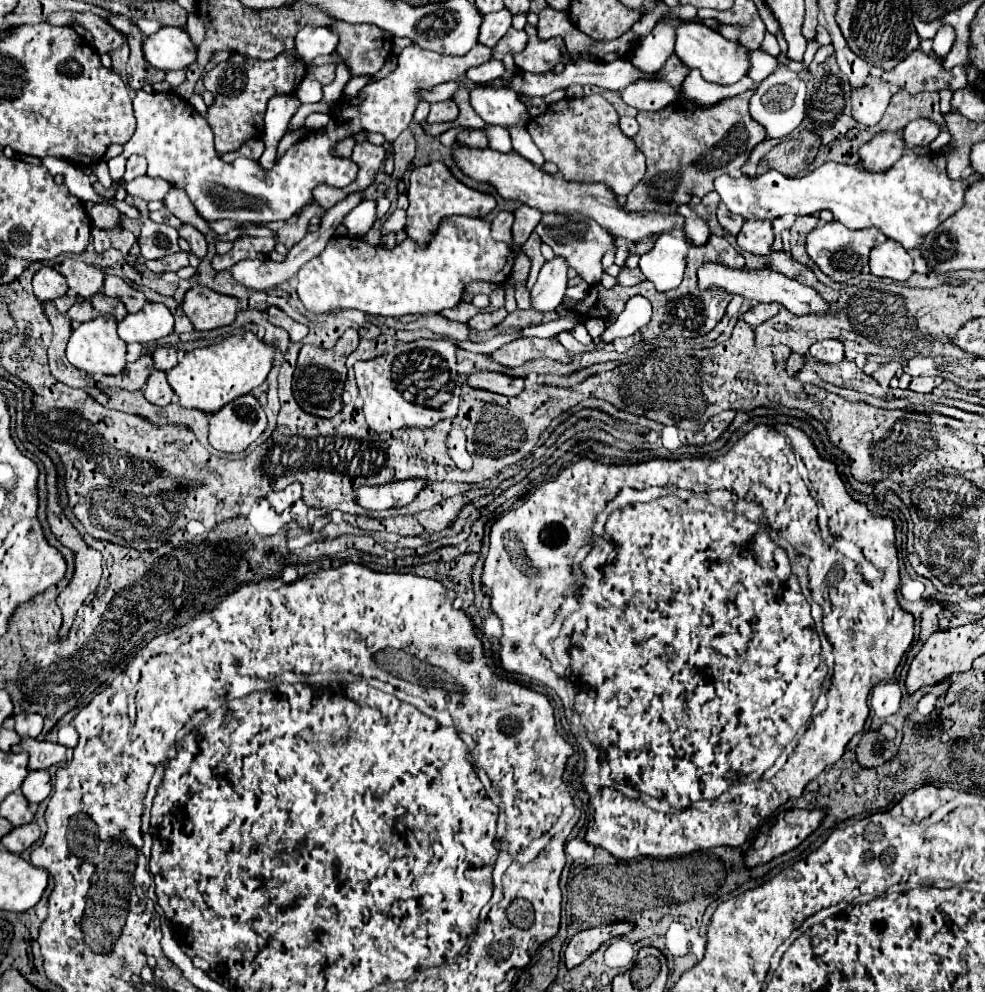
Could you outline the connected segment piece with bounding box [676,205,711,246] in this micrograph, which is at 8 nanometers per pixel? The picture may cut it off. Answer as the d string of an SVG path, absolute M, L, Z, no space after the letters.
M681 205L677 208L678 215L685 216L687 218L687 234L691 236L693 244L701 246L701 244L707 244L709 236L711 236L711 230L709 226L689 208L689 205Z

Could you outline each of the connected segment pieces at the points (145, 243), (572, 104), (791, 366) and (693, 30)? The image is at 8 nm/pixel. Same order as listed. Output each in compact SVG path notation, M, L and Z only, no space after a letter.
M145 220L139 236L139 246L143 258L163 258L167 254L179 252L179 232L167 224L157 224L153 220Z
M601 94L563 98L527 124L543 158L555 162L559 176L573 182L605 182L615 194L627 196L645 176L645 156L619 128L619 114Z
M791 354L789 360L787 360L787 366L785 366L785 368L787 368L789 374L797 374L805 364L807 364L807 358L805 358L803 354Z
M667 12L665 16L661 16L661 20L665 20L675 24L675 32L677 32L677 42L675 42L675 54L679 56L679 60L689 68L695 70L699 68L703 78L709 78L711 82L717 84L733 84L737 82L743 74L747 74L749 62L747 62L747 52L745 48L741 48L737 42L729 42L725 40L719 32L715 32L713 28L705 26L703 22L695 22L695 20L685 20L681 16L677 16L675 12Z

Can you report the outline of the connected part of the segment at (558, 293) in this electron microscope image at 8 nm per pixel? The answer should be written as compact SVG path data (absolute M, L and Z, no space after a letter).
M553 256L553 260L545 262L539 272L539 278L531 290L533 308L539 312L549 312L561 304L567 290L567 260L565 256Z

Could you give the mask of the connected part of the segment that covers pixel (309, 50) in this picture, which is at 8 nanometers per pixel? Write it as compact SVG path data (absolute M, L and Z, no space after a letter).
M305 26L297 36L295 36L295 48L299 56L305 62L311 62L317 56L327 56L333 54L337 48L337 36L331 34L327 28L313 28Z

